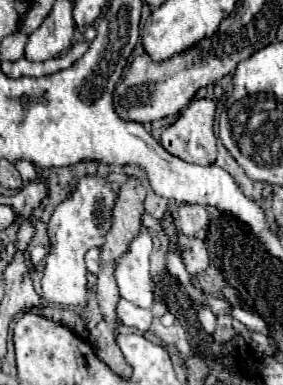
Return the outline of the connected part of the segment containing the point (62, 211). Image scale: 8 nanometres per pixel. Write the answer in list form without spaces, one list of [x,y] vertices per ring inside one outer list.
[[[82,176],[76,178],[72,184],[70,196],[60,202],[48,222],[48,238],[50,238],[50,252],[46,258],[42,290],[48,302],[68,304],[68,306],[84,306],[86,304],[86,264],[84,254],[94,248],[102,246],[106,232],[112,226],[112,208],[114,208],[116,194],[108,178],[100,176]]]

